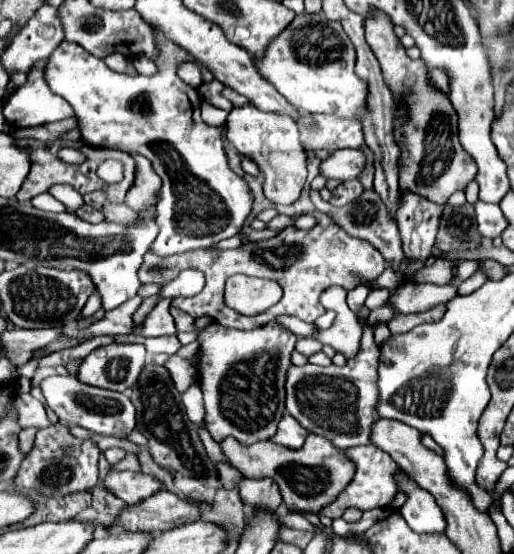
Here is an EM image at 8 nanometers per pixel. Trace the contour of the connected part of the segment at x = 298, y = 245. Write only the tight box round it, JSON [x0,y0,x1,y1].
[138,210,386,330]

